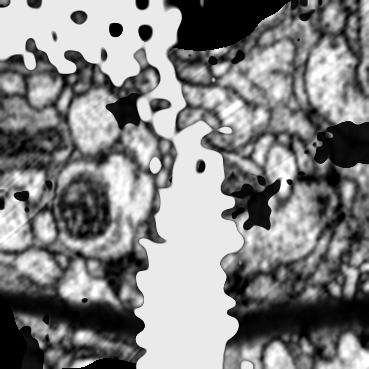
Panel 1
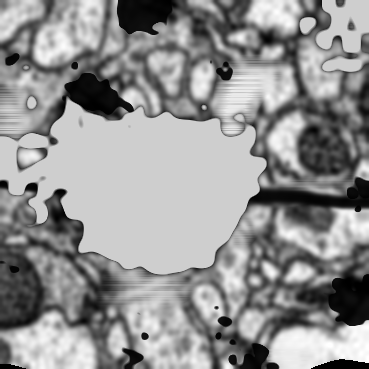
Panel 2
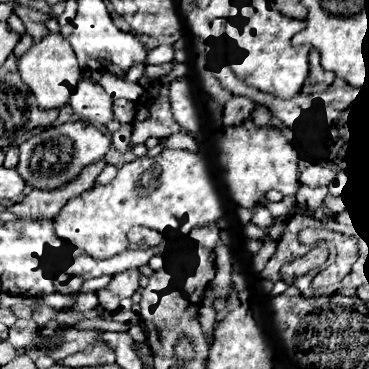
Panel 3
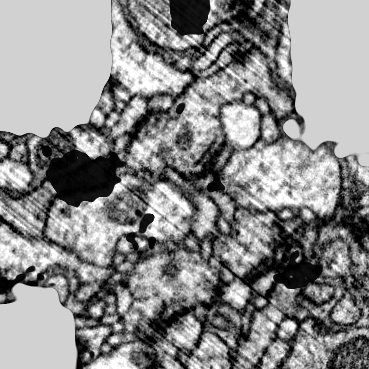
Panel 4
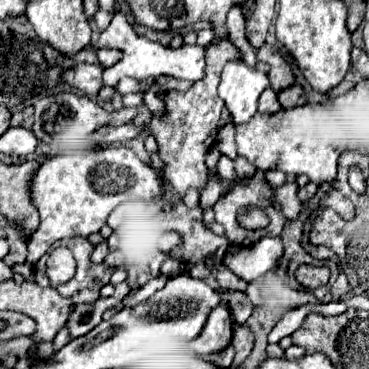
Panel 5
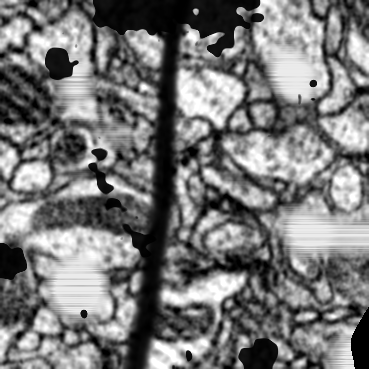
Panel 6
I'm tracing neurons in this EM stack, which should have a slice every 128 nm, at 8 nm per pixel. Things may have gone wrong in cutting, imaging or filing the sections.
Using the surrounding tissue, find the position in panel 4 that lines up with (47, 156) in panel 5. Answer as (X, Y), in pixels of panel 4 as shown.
(45, 185)

